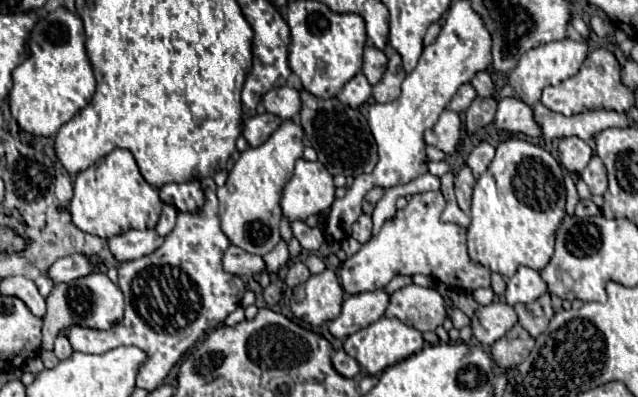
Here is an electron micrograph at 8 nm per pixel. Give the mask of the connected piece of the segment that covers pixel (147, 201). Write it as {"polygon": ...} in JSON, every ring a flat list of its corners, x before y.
{"polygon":[[114,149,92,167,76,175,70,213,74,225,84,233,96,233,110,239,130,229,154,229,160,219,162,205,164,203,158,197,158,189,144,181,132,153,128,149]]}

